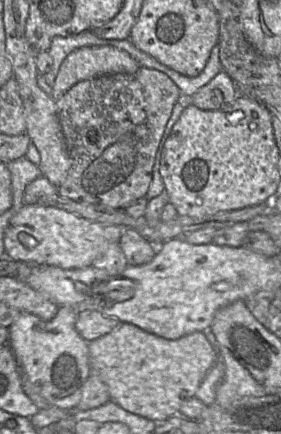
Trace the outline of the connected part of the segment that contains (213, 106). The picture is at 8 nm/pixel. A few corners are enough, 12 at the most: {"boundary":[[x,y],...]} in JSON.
{"boundary":[[221,70],[192,96],[203,110],[219,110],[239,95]]}

